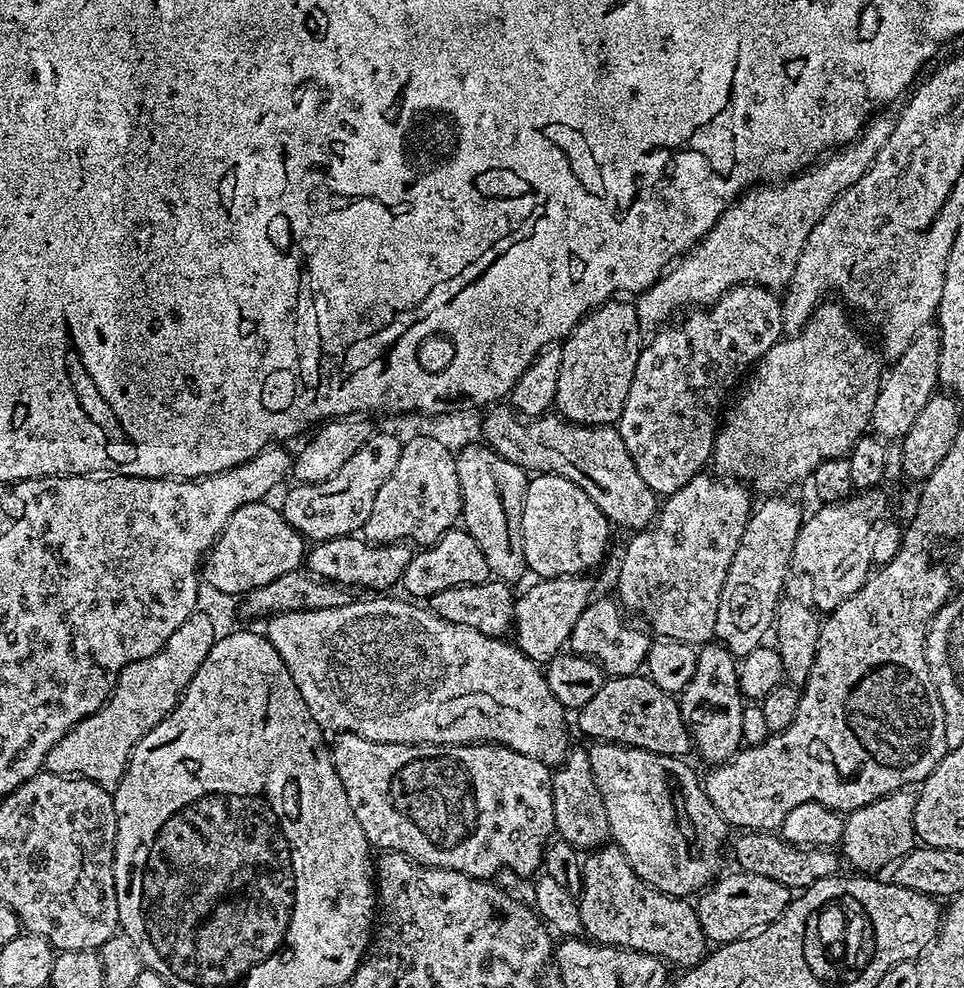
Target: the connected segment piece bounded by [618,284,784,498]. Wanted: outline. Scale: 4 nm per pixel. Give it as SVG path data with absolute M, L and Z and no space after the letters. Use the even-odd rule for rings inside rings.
M740 284L721 296L715 304L703 310L689 311L689 316L681 324L661 327L653 335L657 336L641 347L618 429L637 468L638 478L657 497L673 496L697 476L703 464L709 463L714 439L712 415L723 402L724 395L732 387L737 387L736 379L758 365L760 359L781 339L784 329L781 303L781 297L775 291L755 284Z

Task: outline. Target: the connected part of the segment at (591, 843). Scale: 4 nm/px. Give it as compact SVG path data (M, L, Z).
M576 748L567 753L562 766L555 769L552 778L552 822L559 839L569 849L590 848L599 850L609 843L610 833L606 806L590 766L588 748Z

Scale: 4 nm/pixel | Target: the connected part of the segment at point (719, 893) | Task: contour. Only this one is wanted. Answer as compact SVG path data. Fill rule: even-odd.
M737 871L738 874L723 875L717 879L704 893L699 895L696 911L701 927L709 941L716 944L728 943L749 935L752 931L772 924L780 917L792 901L791 889L780 882L754 873ZM732 896L762 896L764 904L742 904L734 902Z

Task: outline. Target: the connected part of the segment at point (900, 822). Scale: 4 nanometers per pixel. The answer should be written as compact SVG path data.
M908 790L892 792L851 813L845 819L844 833L839 843L839 847L844 848L843 859L848 859L856 867L853 869L864 874L876 874L879 868L887 869L903 860L917 843L916 827L912 825L915 813L916 796Z

